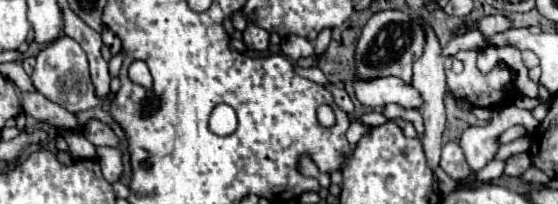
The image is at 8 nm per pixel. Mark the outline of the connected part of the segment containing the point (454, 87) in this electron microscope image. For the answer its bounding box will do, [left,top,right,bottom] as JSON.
[446,50,512,108]

